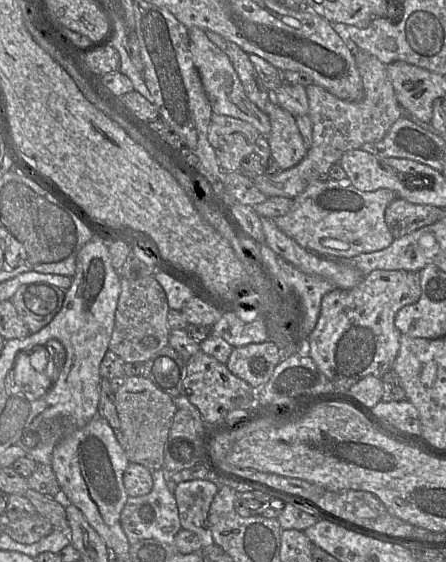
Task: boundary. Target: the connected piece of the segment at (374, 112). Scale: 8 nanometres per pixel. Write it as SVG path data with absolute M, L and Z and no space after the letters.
M356 47L353 51L357 69L361 76L364 97L358 102L341 100L316 84L306 86L309 102L308 116L313 125L313 142L303 160L295 167L281 171L278 175L262 175L253 180L256 187L270 197L294 199L307 186L319 179L327 178L330 168L339 163L342 155L353 149L361 149L365 143L381 140L391 126L405 113L398 104L388 69L379 59Z

